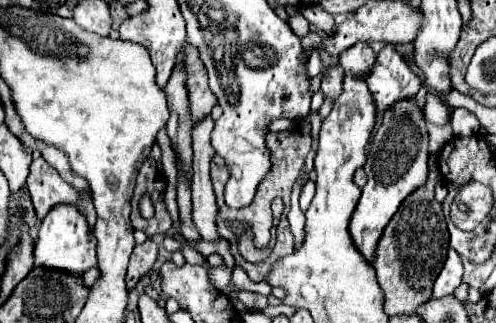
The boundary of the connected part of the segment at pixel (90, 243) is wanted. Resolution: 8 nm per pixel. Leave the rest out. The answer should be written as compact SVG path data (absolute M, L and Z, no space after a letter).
M58 205L42 221L34 243L34 267L58 269L74 275L86 271L88 267L96 267L96 237L88 225L84 225L84 217L80 217L72 205Z

